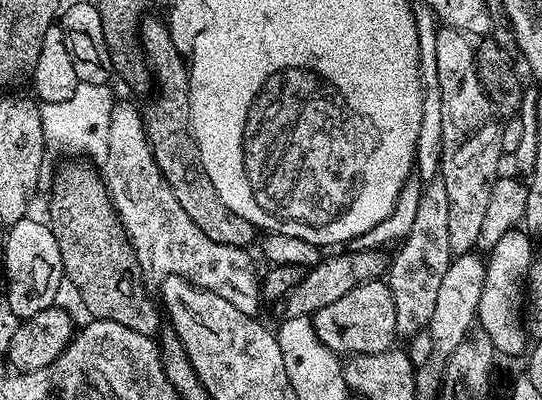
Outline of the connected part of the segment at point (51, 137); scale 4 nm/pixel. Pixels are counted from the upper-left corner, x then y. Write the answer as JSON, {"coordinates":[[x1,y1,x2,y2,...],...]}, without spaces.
{"coordinates":[[78,81,66,101,41,104,40,121,43,124,46,143,52,149,54,147,67,154,81,154,83,156,80,157,90,161,103,162,107,154,111,110,117,103,111,89,112,87,106,84]]}

